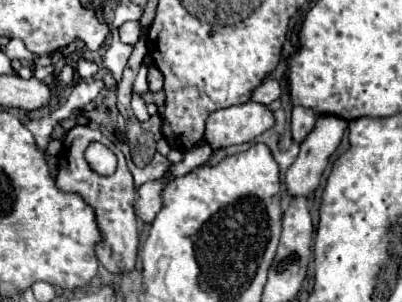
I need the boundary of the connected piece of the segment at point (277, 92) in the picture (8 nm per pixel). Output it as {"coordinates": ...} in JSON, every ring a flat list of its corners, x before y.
{"coordinates":[[265,80,261,86,257,86,251,94,251,102,259,102,259,104,271,104,273,100,277,100,281,96,281,86,277,80]]}

